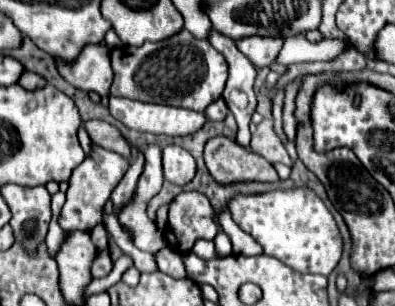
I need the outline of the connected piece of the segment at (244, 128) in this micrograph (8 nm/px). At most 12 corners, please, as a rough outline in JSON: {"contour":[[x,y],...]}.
{"contour":[[211,30],[209,42],[229,64],[225,104],[239,124],[237,144],[249,146],[255,112],[255,66],[235,40]]}

